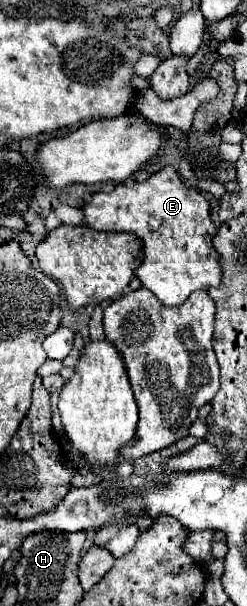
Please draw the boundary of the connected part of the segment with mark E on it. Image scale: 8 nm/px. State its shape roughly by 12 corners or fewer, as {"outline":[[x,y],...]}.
{"outline":[[174,167],[84,203],[134,233],[134,275],[164,305],[218,287],[210,201]]}

